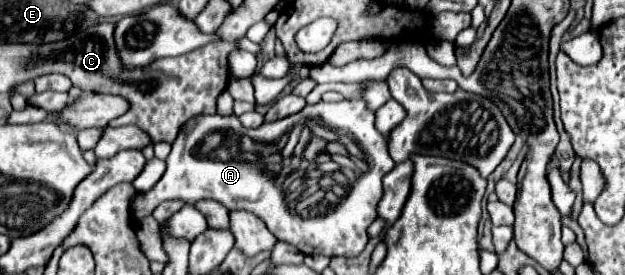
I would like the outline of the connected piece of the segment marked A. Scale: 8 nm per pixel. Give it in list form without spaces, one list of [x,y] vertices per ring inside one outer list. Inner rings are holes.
[[[343,100],[343,102],[319,102],[319,104],[313,104],[313,106],[305,106],[301,112],[297,114],[291,114],[289,118],[283,118],[283,120],[277,120],[277,122],[265,122],[263,126],[259,128],[243,128],[239,118],[235,114],[231,116],[221,116],[221,114],[213,114],[213,116],[195,116],[191,118],[177,134],[175,142],[171,144],[171,154],[167,156],[167,170],[165,174],[161,176],[161,180],[147,192],[139,192],[131,198],[131,214],[135,220],[141,220],[145,216],[149,216],[161,202],[165,200],[173,200],[173,198],[179,198],[183,200],[185,204],[195,204],[197,200],[203,200],[203,198],[213,198],[221,204],[225,204],[229,210],[233,208],[249,208],[249,212],[255,212],[263,222],[265,226],[269,228],[269,232],[279,238],[279,240],[285,240],[289,244],[293,244],[295,248],[299,248],[299,252],[303,254],[323,254],[323,256],[343,256],[343,258],[353,258],[353,256],[359,256],[367,242],[369,242],[369,234],[367,234],[367,228],[369,224],[377,218],[377,204],[383,196],[383,182],[381,178],[393,170],[395,162],[391,160],[389,156],[389,150],[387,150],[387,136],[383,136],[377,128],[375,128],[375,112],[367,108],[367,102],[365,100]],[[315,116],[321,116],[325,124],[329,124],[331,128],[341,128],[349,134],[353,134],[355,142],[359,144],[359,148],[363,150],[365,154],[365,162],[369,164],[369,172],[361,174],[349,188],[347,196],[339,202],[337,208],[333,208],[329,214],[325,216],[315,216],[315,218],[301,218],[297,214],[293,214],[285,202],[285,196],[283,196],[283,190],[277,186],[277,176],[273,176],[273,172],[269,172],[269,166],[267,166],[267,152],[265,152],[265,146],[271,146],[273,142],[279,142],[285,134],[291,132],[291,128],[305,120],[305,118],[315,118]]]

